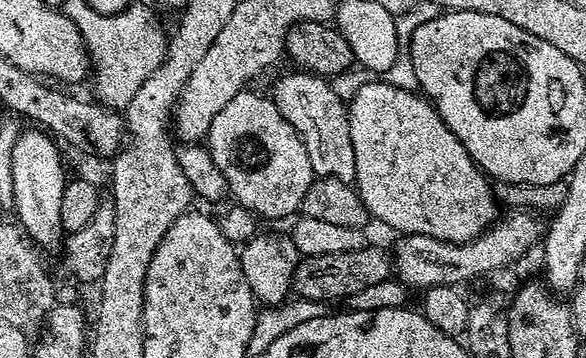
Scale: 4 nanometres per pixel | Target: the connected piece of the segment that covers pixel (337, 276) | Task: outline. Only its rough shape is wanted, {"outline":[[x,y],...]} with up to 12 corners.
{"outline":[[380,246],[302,257],[293,292],[345,302],[390,281]]}

